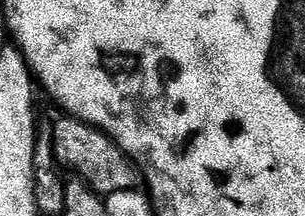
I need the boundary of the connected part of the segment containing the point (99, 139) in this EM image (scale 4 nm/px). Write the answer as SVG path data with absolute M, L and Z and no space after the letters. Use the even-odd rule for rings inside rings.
M64 117L64 122L55 126L56 142L53 142L53 153L56 163L61 167L68 166L76 170L78 177L87 183L94 194L108 196L115 192L132 189L136 185L137 167L118 146L112 142L109 135L94 126L76 122L74 118Z

